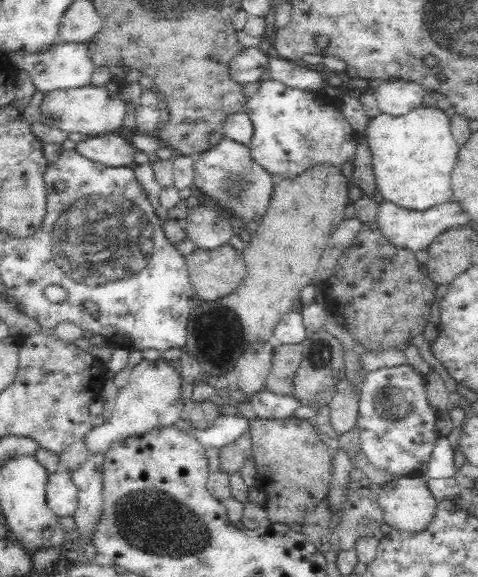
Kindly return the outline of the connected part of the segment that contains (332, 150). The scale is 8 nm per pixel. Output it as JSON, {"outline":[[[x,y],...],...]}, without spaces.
{"outline":[[[265,77],[260,82],[259,89],[251,96],[248,97],[247,101],[247,113],[252,121],[253,126],[253,135],[247,144],[249,153],[251,153],[251,158],[265,171],[268,171],[276,180],[279,179],[293,179],[297,175],[308,171],[311,167],[314,166],[333,166],[337,170],[341,170],[342,167],[345,167],[348,163],[355,159],[355,153],[357,153],[357,140],[359,138],[358,132],[351,128],[351,125],[341,113],[341,108],[335,107],[335,105],[327,105],[327,103],[321,103],[323,97],[317,95],[317,92],[303,91],[297,87],[289,87],[277,79],[271,77]]]}

